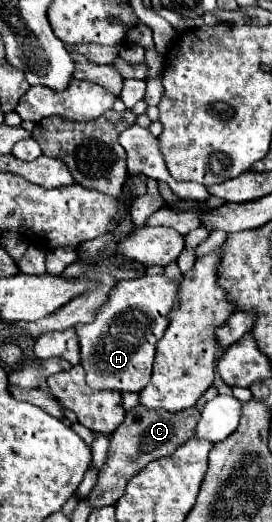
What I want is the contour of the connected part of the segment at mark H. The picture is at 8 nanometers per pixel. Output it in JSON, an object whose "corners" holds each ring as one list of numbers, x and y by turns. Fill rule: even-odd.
{"corners":[[143,275,129,283,119,281,107,299,107,305,95,313,95,321,75,325,81,347,81,365,91,389,139,393,149,383,155,345,167,329,167,313,177,303,179,285,179,281,171,281,165,275]]}

